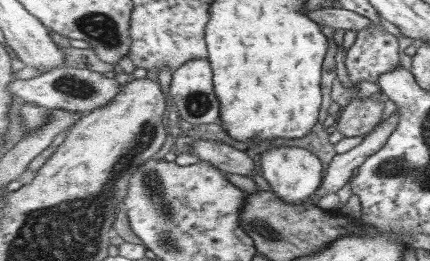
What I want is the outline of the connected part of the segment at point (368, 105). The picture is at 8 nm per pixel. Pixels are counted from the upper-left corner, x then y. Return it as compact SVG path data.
M354 94L336 121L337 130L344 137L359 137L372 132L381 121L384 102L380 95L376 95L376 99L369 97L362 100Z

